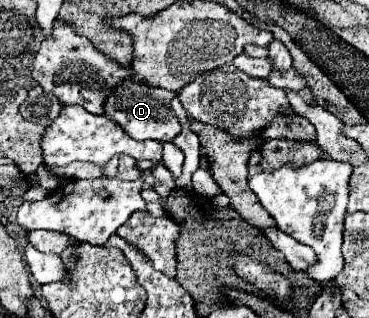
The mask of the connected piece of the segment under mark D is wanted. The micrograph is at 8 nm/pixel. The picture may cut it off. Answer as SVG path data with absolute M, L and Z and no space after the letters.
M134 78L122 80L104 100L104 116L116 122L128 136L136 140L158 140L158 142L168 142L174 136L180 134L180 122L170 108L170 100L176 94L164 88L156 86L146 86L144 82L136 82Z

